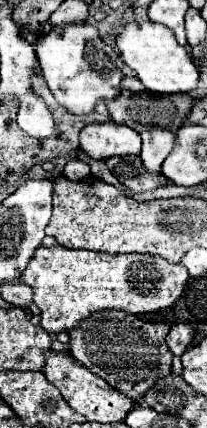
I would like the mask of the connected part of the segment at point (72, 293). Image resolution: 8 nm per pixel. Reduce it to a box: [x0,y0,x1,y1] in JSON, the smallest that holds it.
[21,244,189,334]

